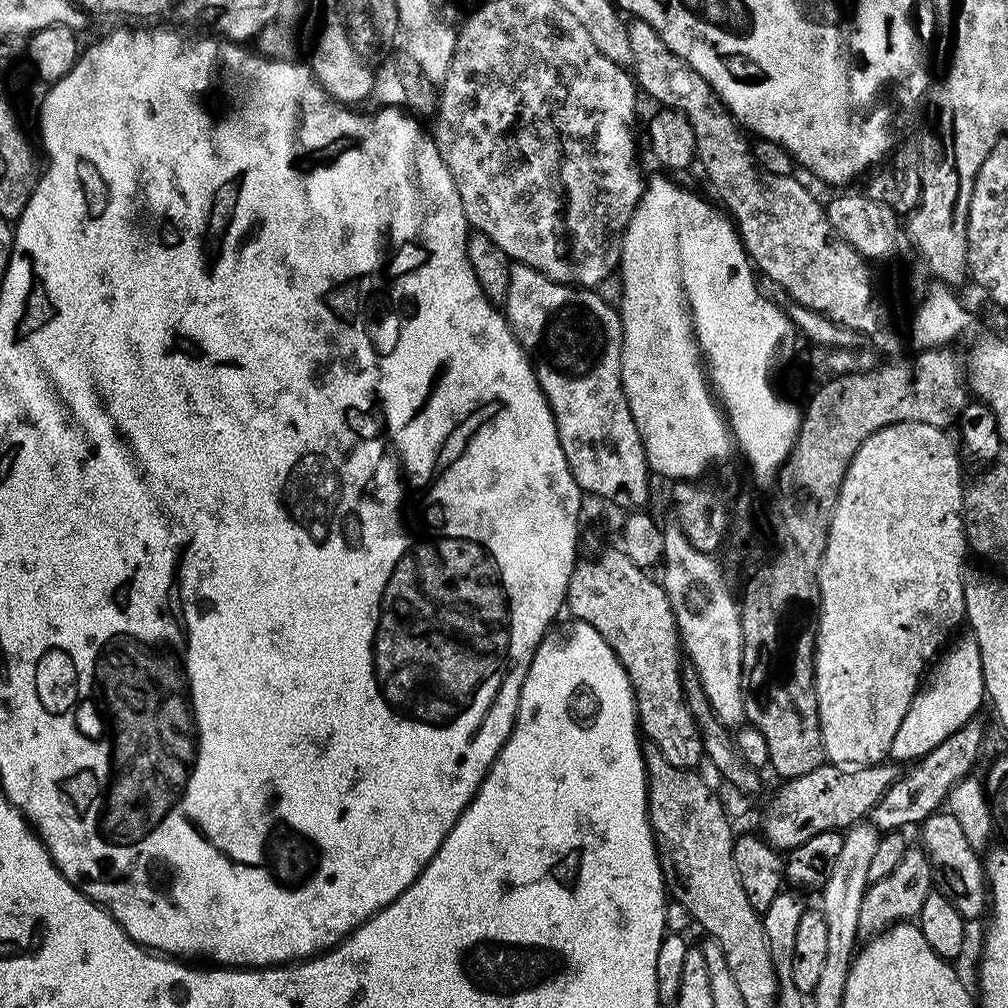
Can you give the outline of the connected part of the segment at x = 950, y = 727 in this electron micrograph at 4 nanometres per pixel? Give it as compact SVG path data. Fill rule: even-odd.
M965 634L961 640L955 640L943 649L942 655L931 665L926 679L917 688L916 696L910 702L910 710L906 710L906 718L902 718L902 726L898 726L894 742L890 742L888 754L893 761L921 760L926 754L930 754L930 750L946 742L950 734L966 726L966 722L970 722L977 715L980 703L985 703L982 660L976 638Z

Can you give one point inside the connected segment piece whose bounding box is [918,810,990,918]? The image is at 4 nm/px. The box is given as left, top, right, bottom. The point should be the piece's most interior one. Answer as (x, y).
(958, 867)

